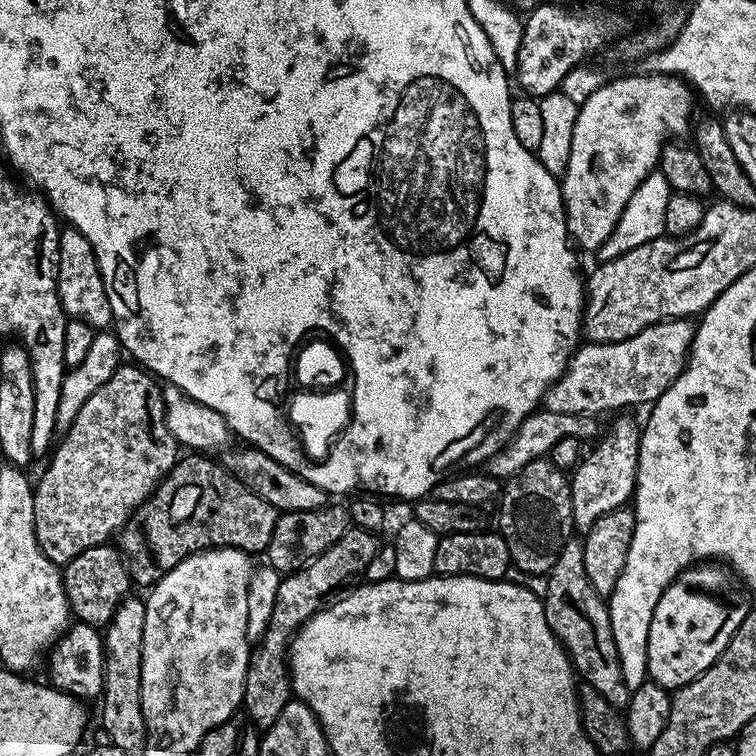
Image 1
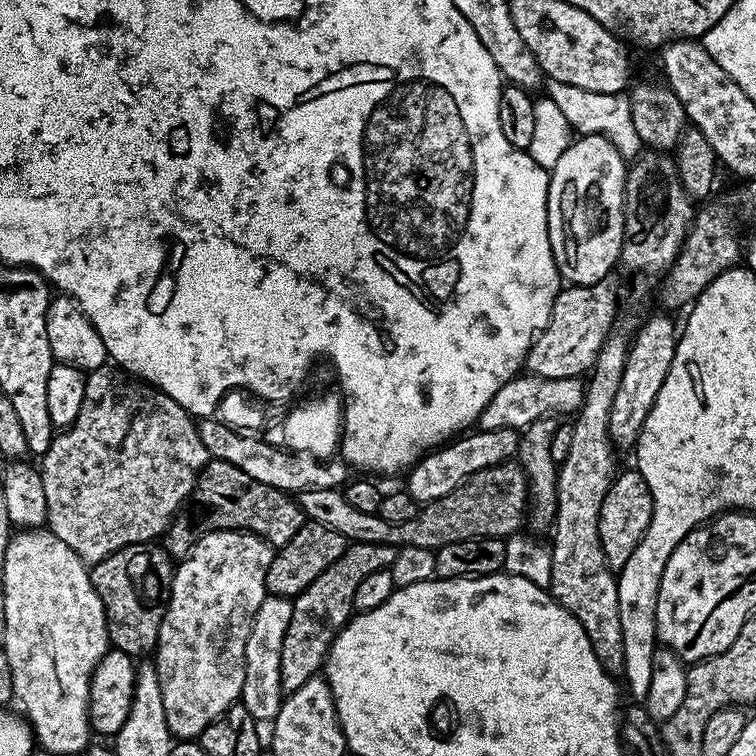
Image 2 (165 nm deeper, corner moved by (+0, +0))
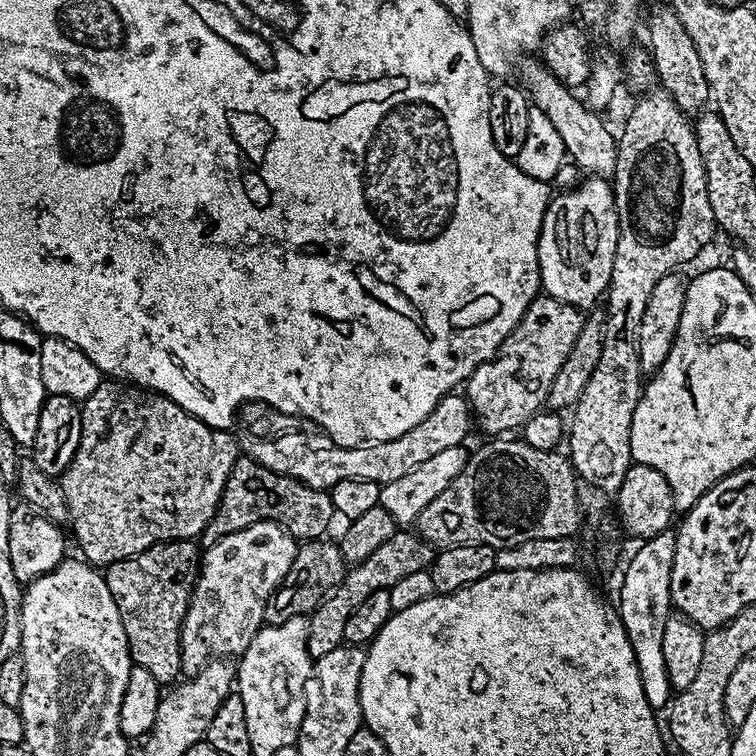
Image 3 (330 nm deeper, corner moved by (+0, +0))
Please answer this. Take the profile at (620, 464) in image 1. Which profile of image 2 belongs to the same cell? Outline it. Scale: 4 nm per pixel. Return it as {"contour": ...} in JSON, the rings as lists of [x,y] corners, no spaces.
{"contour":[[[652,316],[637,327],[628,345],[626,366],[622,370],[622,382],[618,382],[618,394],[614,394],[614,406],[610,406],[610,438],[617,449],[635,449],[646,414],[650,414],[658,390],[662,390],[662,382],[666,382],[666,374],[670,374],[677,339],[678,324],[668,316]]]}

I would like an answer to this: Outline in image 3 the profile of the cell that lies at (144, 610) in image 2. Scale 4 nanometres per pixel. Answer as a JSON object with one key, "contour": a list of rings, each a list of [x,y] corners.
{"contour":[[[195,539],[162,540],[106,568],[108,589],[126,630],[128,653],[132,656],[133,665],[146,670],[162,686],[171,685],[182,672],[180,631],[188,603],[192,601],[192,588],[196,585],[201,555]]]}

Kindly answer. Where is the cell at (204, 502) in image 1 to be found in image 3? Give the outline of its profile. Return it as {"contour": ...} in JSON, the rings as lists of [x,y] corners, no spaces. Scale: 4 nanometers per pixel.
{"contour":[[[247,454],[237,456],[230,470],[230,478],[226,478],[226,486],[222,490],[220,509],[198,540],[207,546],[218,542],[226,534],[234,534],[246,526],[259,520],[269,520],[281,524],[285,530],[298,542],[319,540],[334,521],[331,495],[325,489],[306,486],[294,478],[286,478],[274,470],[266,470],[256,460],[251,460]]]}

